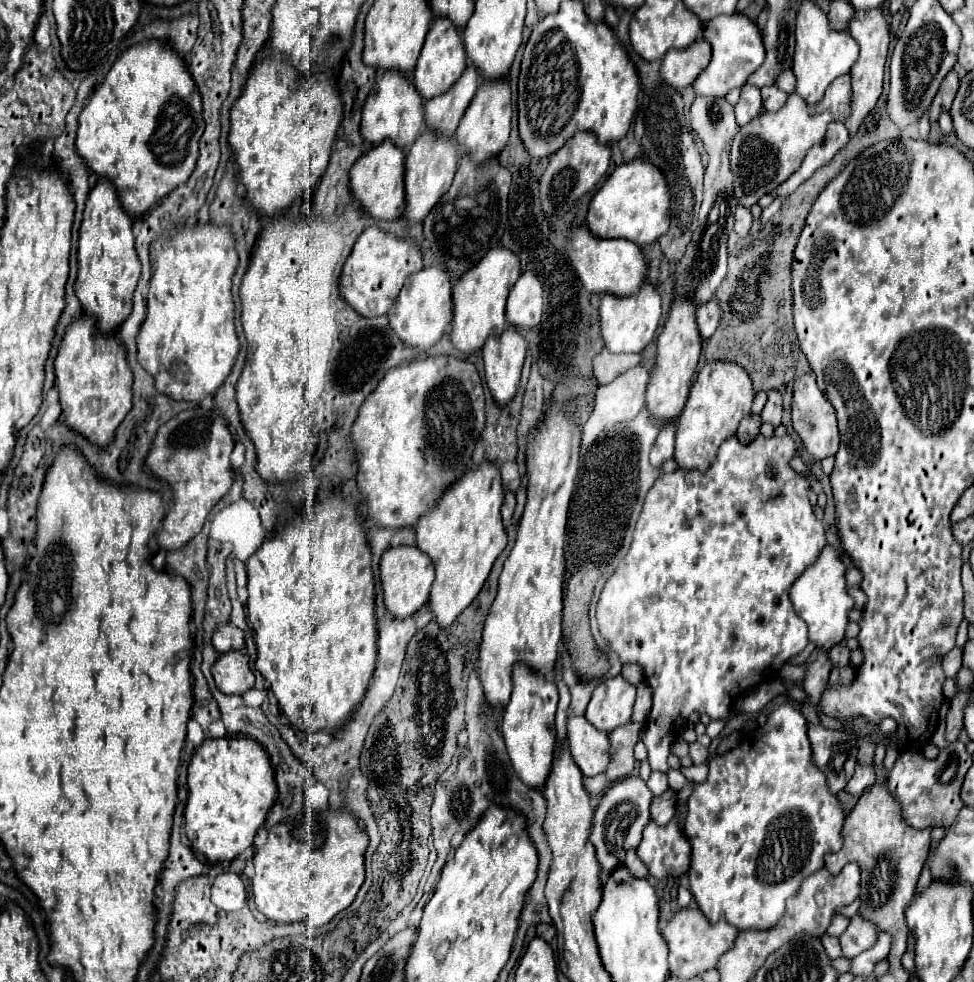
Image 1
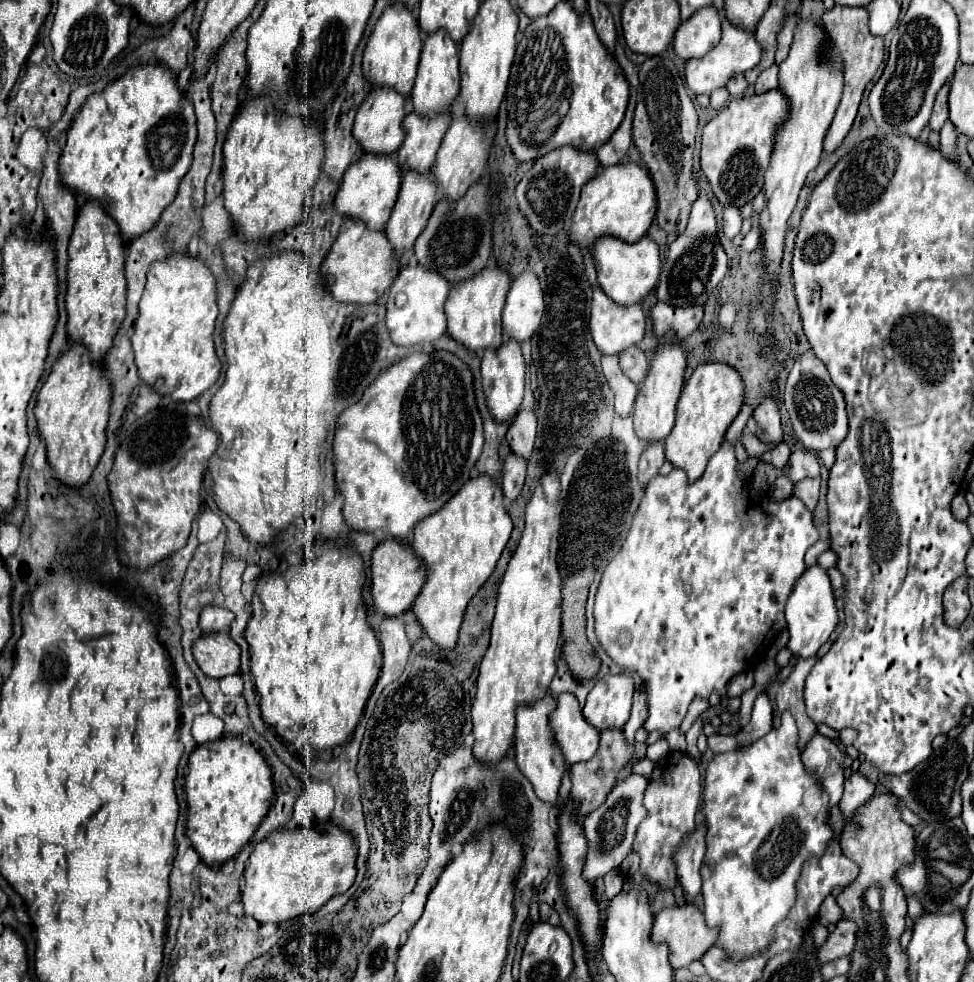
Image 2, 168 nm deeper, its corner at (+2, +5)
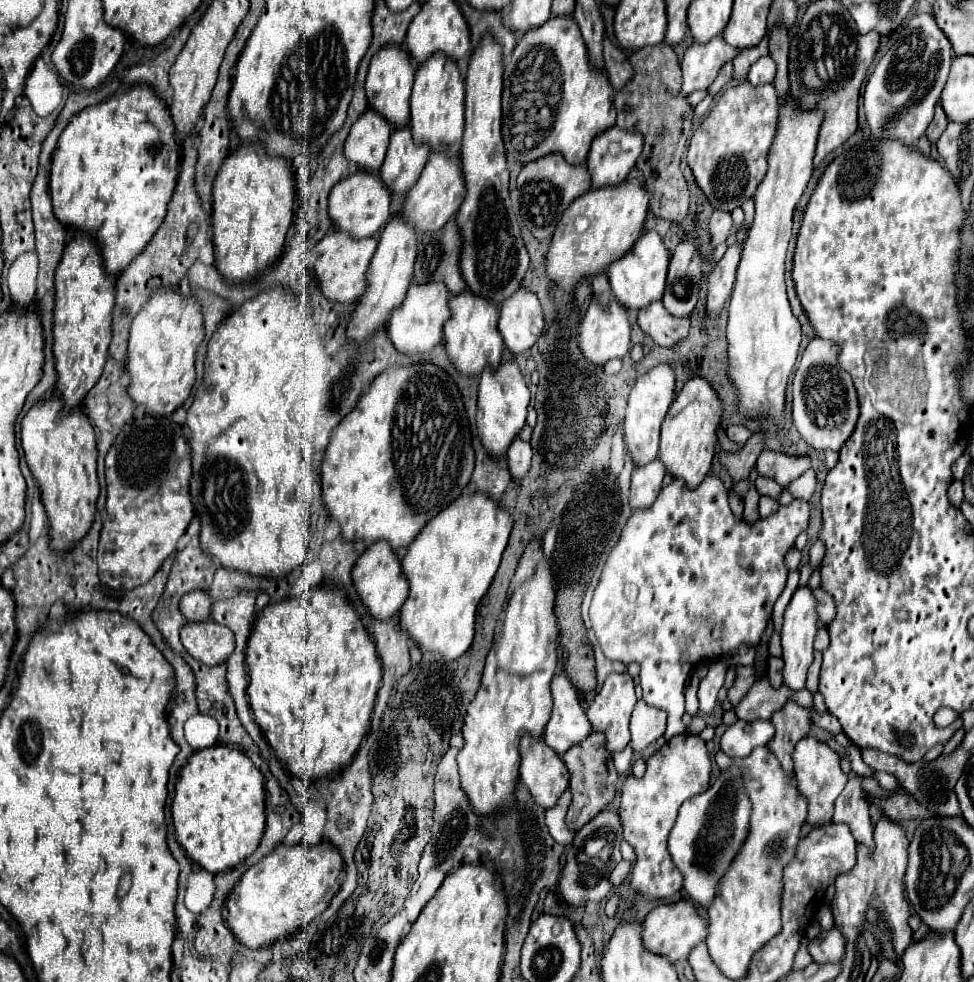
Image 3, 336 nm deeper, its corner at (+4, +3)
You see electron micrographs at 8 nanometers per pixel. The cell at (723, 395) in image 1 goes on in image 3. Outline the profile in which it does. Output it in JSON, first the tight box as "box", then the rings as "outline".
{"box":[658,377,722,489],"outline":[[[692,377],[686,381],[682,391],[676,395],[660,433],[660,455],[658,459],[666,465],[666,469],[686,481],[690,489],[698,487],[702,479],[708,475],[712,467],[712,459],[716,453],[716,431],[722,423],[722,401],[712,385],[704,377]]]}

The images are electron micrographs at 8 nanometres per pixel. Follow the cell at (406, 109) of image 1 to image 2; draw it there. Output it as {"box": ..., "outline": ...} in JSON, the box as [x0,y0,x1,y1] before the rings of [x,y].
{"box":[352,87,406,155],"outline":[[[374,87],[370,91],[368,99],[364,99],[364,103],[356,113],[354,129],[352,129],[352,137],[362,147],[364,153],[372,153],[372,155],[396,153],[396,147],[400,147],[400,139],[404,139],[404,135],[400,135],[400,123],[406,115],[404,107],[406,107],[406,99],[396,95],[396,91],[388,91],[388,87]]]}

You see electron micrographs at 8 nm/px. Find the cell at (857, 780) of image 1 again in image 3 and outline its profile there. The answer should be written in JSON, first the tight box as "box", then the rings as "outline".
{"box":[834,777,874,847],"outline":[[[852,777],[842,795],[836,799],[836,811],[834,811],[834,823],[850,825],[850,833],[854,833],[854,839],[858,843],[864,843],[866,847],[874,847],[872,841],[872,821],[870,821],[870,803],[866,801],[866,793],[862,789],[862,779]]]}

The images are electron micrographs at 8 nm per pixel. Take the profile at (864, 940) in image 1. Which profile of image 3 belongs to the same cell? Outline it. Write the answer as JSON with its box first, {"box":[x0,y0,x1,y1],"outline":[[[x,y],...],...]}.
{"box":[808,927,846,963],"outline":[[[836,927],[822,931],[810,941],[808,953],[816,963],[836,963],[842,959],[842,953],[846,953],[846,937]]]}

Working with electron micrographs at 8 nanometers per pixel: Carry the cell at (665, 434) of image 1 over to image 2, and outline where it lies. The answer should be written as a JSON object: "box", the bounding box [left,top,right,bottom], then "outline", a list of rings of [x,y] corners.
{"box":[638,443,666,487],"outline":[[[650,443],[642,457],[640,457],[640,469],[638,469],[638,483],[642,487],[646,487],[650,483],[650,479],[654,479],[658,475],[658,469],[662,467],[662,463],[666,461],[664,455],[664,445],[662,443]]]}

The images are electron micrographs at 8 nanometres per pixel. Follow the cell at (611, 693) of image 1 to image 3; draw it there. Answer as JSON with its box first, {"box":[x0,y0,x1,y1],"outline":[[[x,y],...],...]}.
{"box":[588,673,636,751],"outline":[[[610,673],[588,707],[588,721],[606,737],[608,751],[620,751],[630,741],[628,721],[636,705],[634,681],[628,673]]]}

